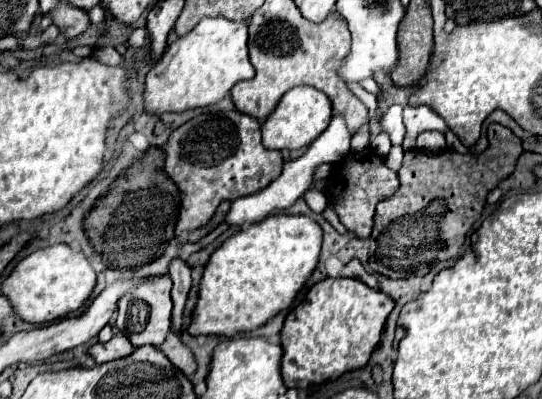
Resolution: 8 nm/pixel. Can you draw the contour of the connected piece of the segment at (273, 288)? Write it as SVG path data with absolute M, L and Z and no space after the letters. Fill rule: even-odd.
M279 213L229 237L205 265L189 333L233 337L255 331L287 309L317 267L321 235L319 223L311 217Z

